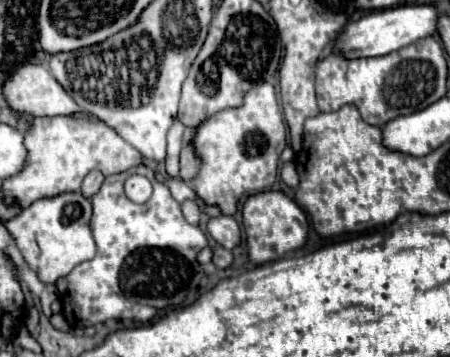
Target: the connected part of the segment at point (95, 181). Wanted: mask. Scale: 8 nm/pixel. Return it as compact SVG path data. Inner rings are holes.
M92 170L92 172L84 178L80 192L82 192L84 196L94 196L94 194L100 190L102 182L104 182L104 174L102 174L100 170Z

